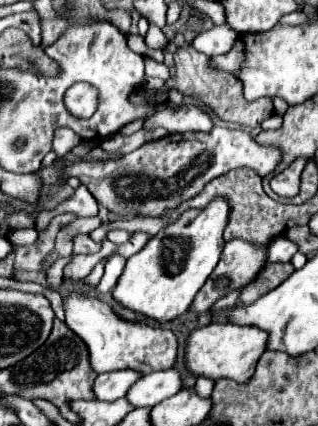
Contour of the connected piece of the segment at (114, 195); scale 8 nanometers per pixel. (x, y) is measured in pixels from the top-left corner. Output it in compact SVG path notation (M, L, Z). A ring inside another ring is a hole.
M215 127L209 133L173 133L117 159L81 159L67 165L65 173L79 177L95 201L117 217L163 217L183 201L199 195L209 181L231 169L251 167L265 177L281 163L279 159L281 151L277 147L259 145L247 131Z

